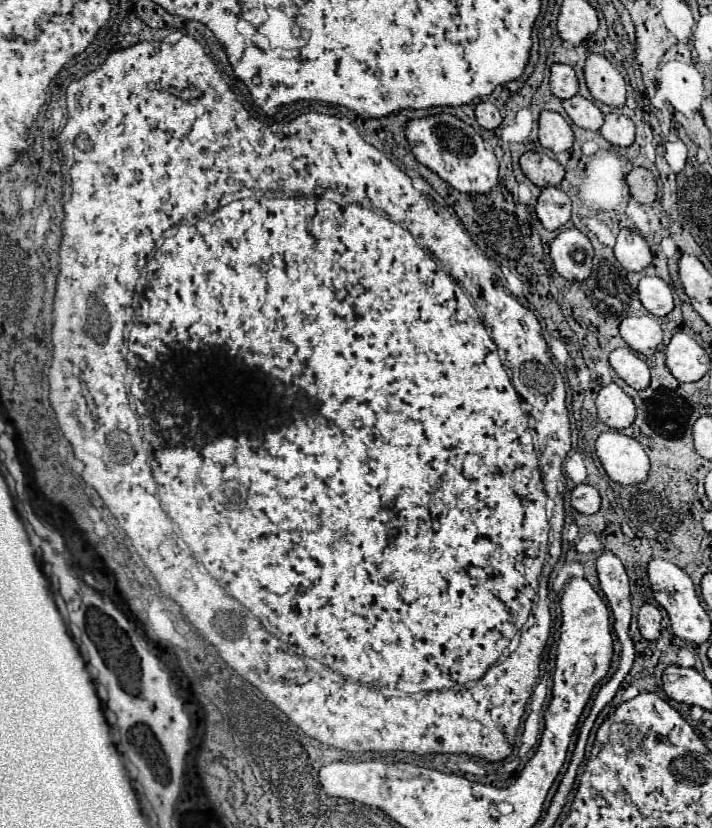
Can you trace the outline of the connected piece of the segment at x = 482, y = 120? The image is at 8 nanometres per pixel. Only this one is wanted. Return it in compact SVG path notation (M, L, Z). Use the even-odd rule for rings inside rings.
M479 103L475 107L475 117L477 117L477 123L489 131L495 131L499 125L501 125L501 113L499 109L493 105L493 103Z

